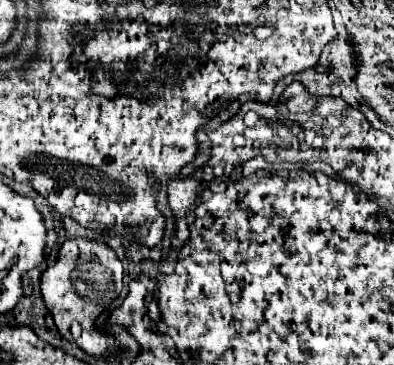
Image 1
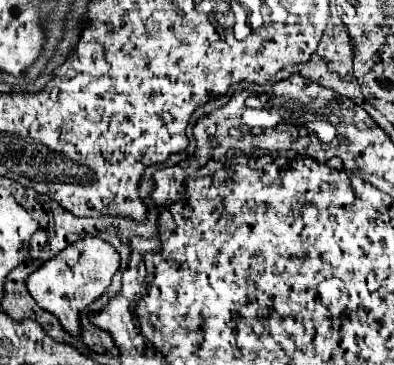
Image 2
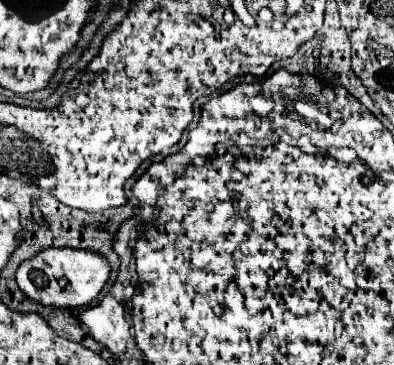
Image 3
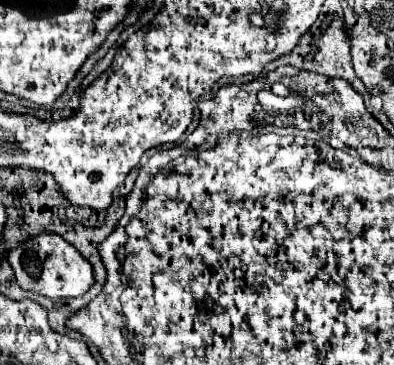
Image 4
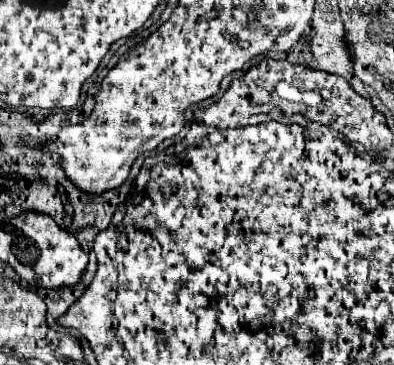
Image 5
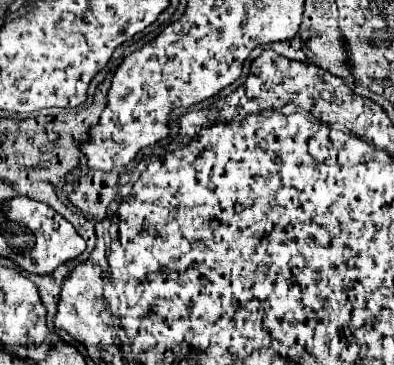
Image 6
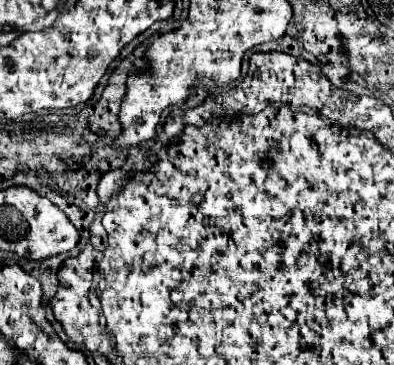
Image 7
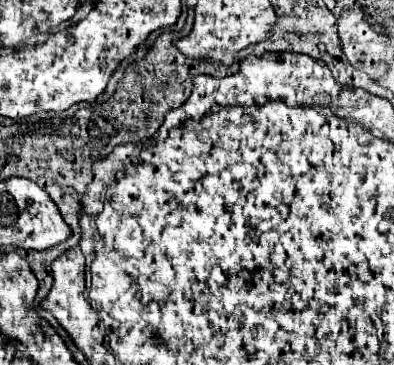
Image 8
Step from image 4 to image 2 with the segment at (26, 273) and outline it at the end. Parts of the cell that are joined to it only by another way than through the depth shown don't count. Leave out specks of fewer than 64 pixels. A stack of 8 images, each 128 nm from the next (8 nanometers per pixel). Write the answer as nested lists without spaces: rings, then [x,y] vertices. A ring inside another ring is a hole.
[[[84,238],[76,244],[70,244],[58,256],[40,266],[34,274],[30,274],[26,286],[38,306],[52,312],[60,320],[66,334],[82,338],[82,310],[86,310],[96,298],[100,298],[108,290],[108,286],[112,284],[112,276],[118,272],[118,268],[120,256],[108,242],[100,238]]]

